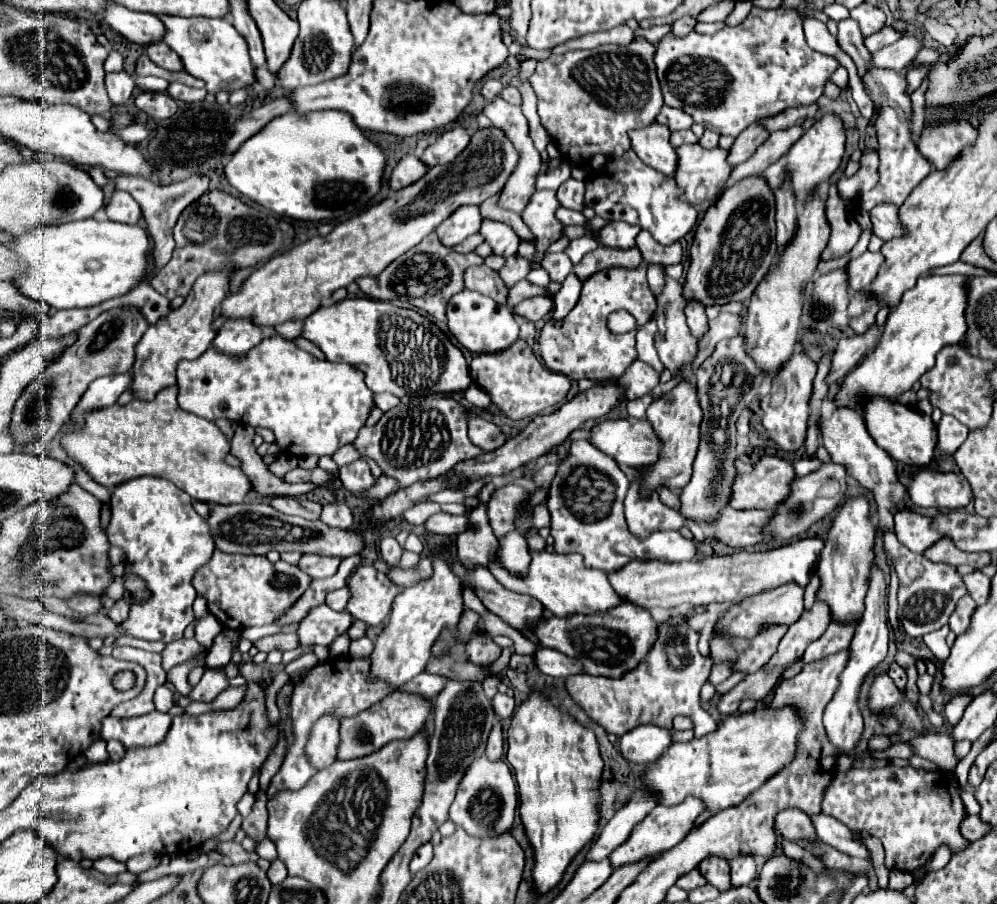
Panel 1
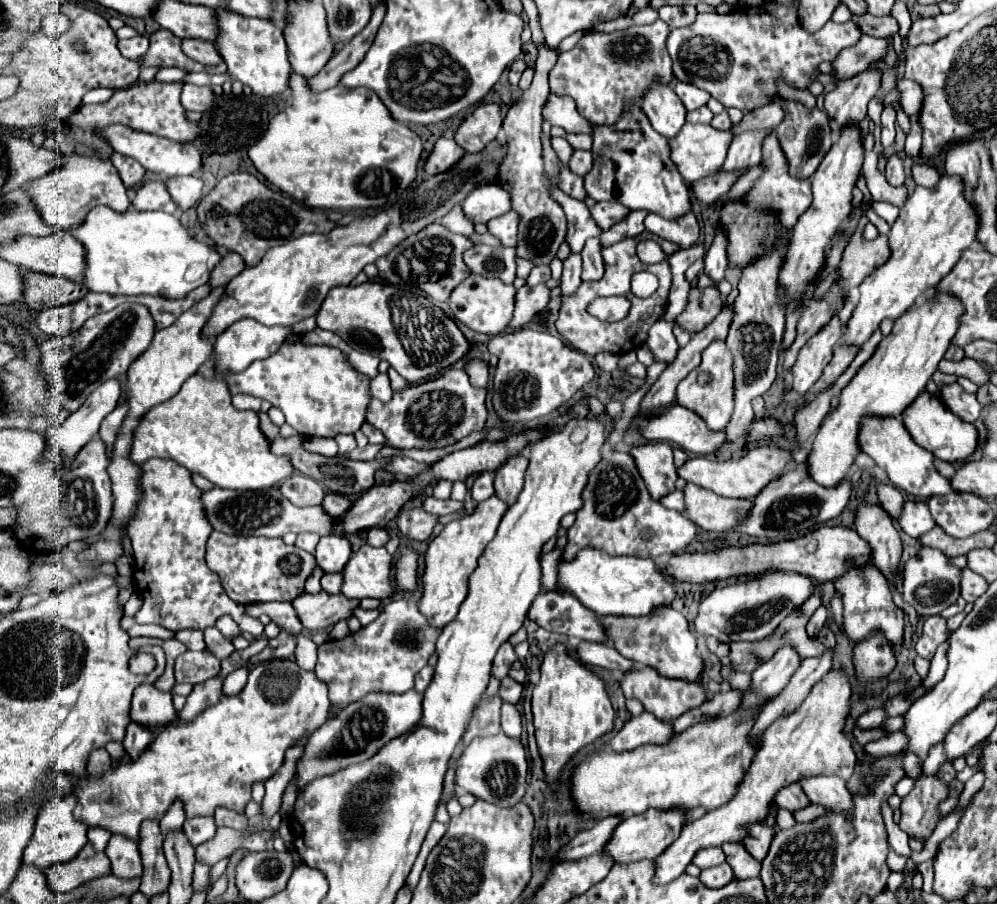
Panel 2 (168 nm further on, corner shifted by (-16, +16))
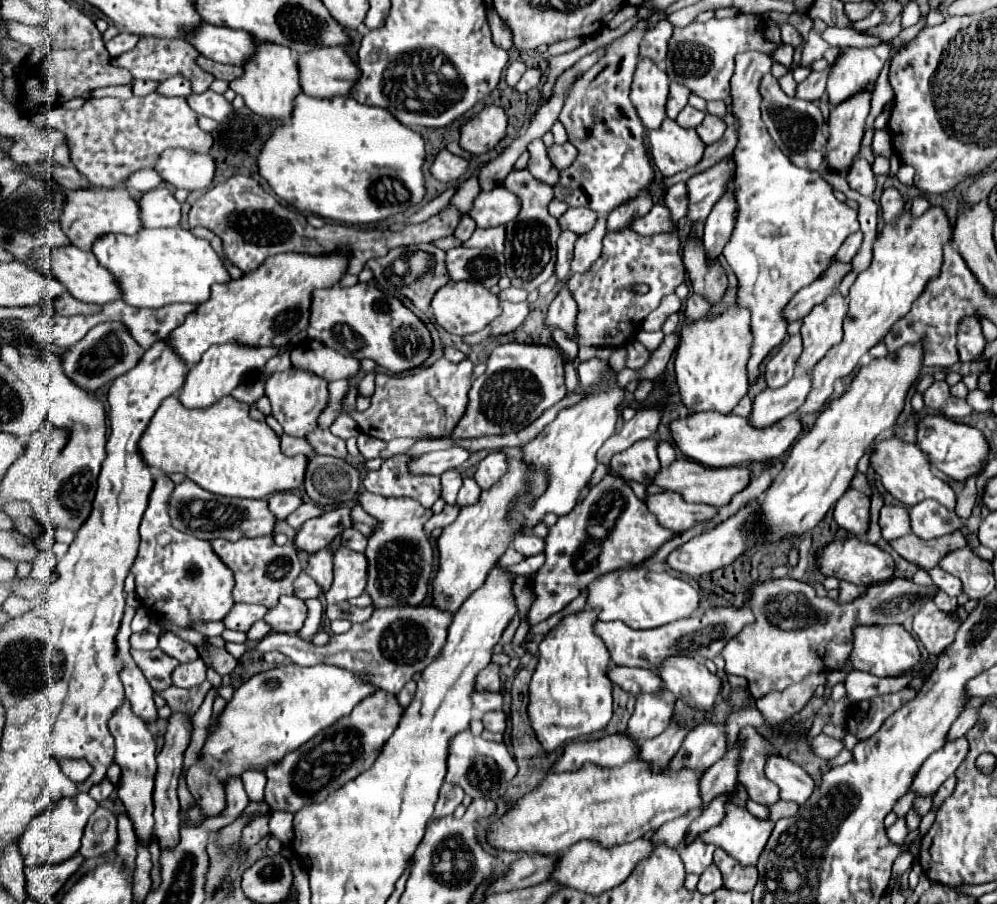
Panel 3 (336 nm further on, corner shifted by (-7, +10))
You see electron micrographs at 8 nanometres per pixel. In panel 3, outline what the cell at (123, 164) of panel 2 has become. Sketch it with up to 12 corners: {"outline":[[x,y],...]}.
{"outline":[[137,170],[125,188],[143,194],[163,184],[155,170]]}

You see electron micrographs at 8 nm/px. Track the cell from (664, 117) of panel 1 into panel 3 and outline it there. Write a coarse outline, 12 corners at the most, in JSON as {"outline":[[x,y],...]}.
{"outline":[[671,82],[667,116],[675,120],[689,104],[691,90]]}

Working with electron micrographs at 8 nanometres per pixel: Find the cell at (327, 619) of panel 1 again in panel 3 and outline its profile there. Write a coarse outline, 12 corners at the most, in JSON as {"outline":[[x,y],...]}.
{"outline":[[283,596],[265,616],[275,632],[297,634],[307,606]]}

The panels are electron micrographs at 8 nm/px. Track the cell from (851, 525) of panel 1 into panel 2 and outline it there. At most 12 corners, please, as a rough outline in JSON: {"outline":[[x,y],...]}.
{"outline":[[876,566],[846,572],[844,630],[856,644],[880,632],[898,650],[904,610]]}

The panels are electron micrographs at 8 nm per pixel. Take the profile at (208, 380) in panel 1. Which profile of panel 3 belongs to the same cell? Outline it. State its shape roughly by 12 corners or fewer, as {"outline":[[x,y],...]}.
{"outline":[[293,366],[265,380],[285,434],[307,438],[329,404],[327,386]]}

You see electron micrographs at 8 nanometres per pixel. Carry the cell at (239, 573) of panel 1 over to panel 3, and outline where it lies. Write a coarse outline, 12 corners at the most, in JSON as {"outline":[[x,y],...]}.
{"outline":[[273,538],[211,540],[235,602],[293,594],[295,548]]}

